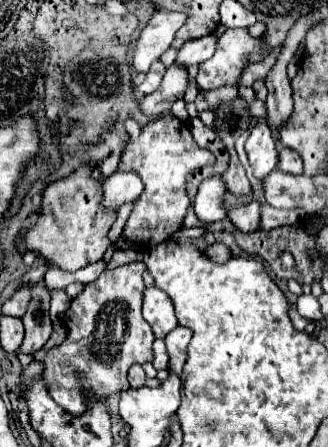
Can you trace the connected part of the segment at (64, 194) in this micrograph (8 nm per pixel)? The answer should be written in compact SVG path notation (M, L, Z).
M82 166L68 178L50 184L42 192L42 218L34 222L24 234L28 250L36 250L48 264L56 264L64 270L78 270L90 262L100 260L110 246L108 230L116 220L116 214L108 214L100 208L100 182L102 178L92 178L92 168Z

